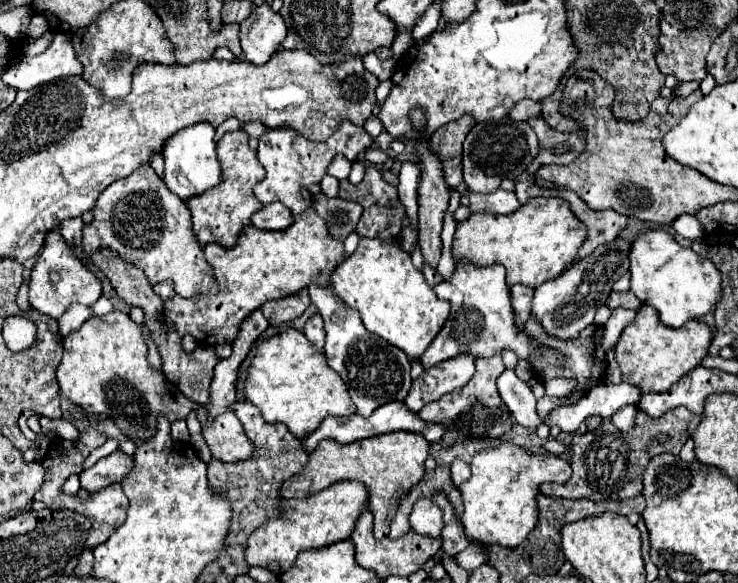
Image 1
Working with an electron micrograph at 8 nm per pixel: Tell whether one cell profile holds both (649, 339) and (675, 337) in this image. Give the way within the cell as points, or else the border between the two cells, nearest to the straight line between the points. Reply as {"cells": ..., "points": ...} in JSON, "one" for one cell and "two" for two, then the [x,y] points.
{"cells":"one","points":[[655,334]]}

